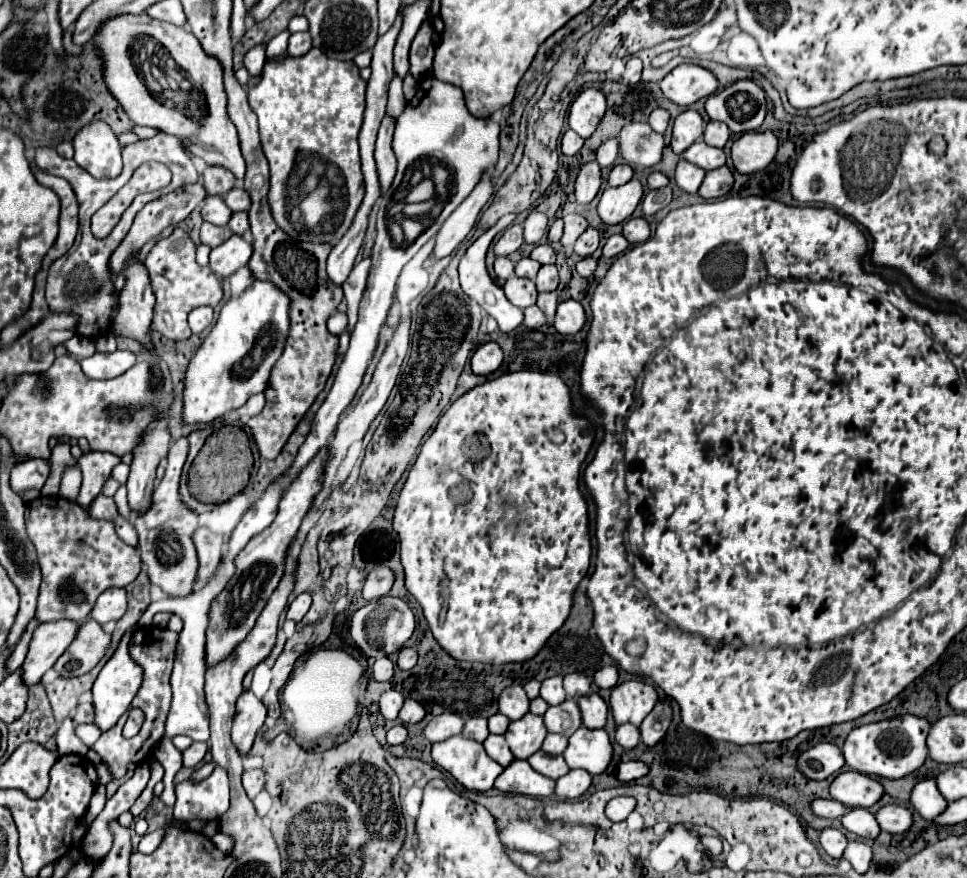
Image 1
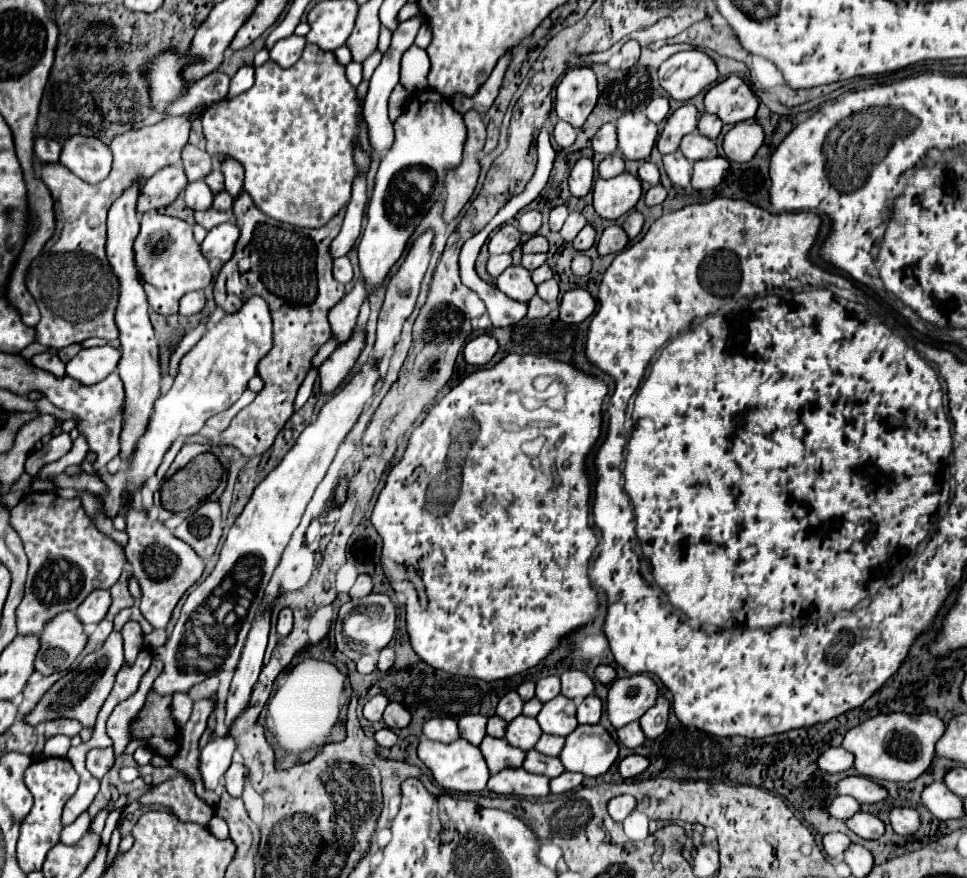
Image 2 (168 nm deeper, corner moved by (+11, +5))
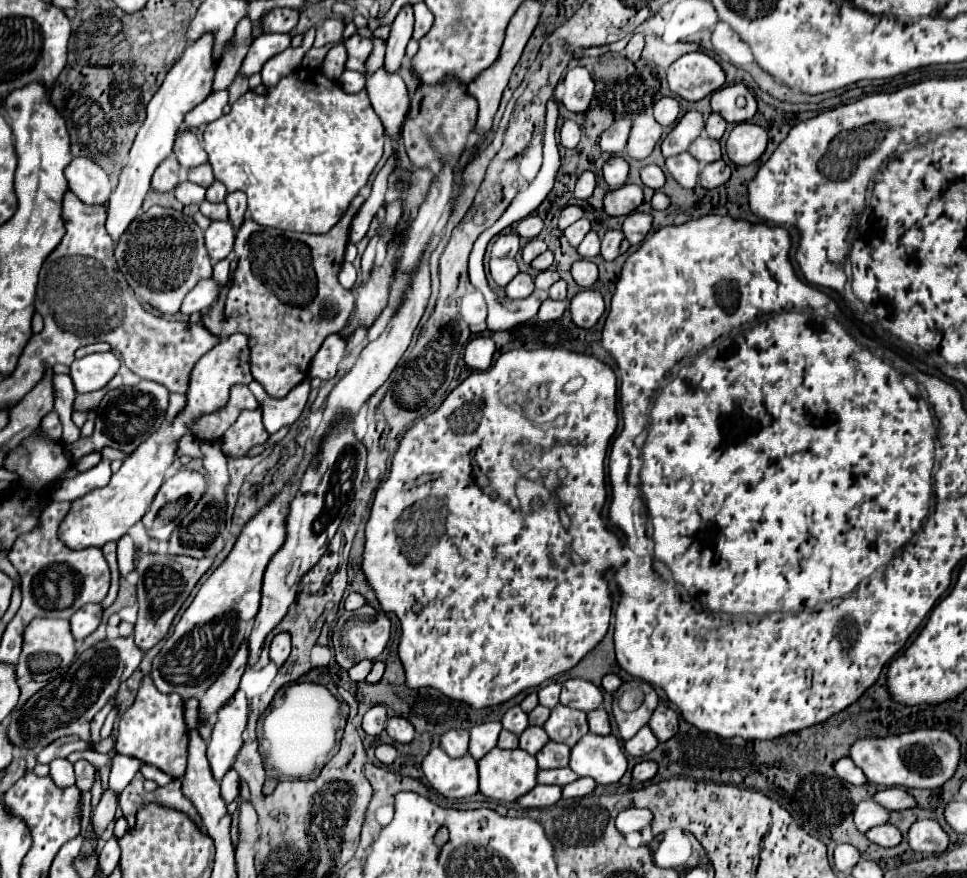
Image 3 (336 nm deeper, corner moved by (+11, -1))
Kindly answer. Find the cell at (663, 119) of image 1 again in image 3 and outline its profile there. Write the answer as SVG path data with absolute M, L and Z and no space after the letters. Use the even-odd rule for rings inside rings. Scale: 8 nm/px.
M665 97L661 101L655 103L655 119L659 121L659 125L667 127L671 125L679 115L679 103L673 97Z

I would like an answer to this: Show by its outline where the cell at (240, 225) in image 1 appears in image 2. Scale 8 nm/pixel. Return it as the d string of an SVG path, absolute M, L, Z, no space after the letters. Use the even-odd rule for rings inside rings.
M221 189L219 193L215 193L215 199L213 199L213 209L227 211L227 209L231 209L231 205L233 205L233 199L231 199L231 195L229 195L225 189Z

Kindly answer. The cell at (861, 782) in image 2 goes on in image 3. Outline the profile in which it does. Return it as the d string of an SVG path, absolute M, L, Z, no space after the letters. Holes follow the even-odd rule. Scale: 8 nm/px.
M895 787L895 789L881 789L871 799L875 803L879 803L881 807L889 809L889 811L899 811L899 809L915 807L915 799L907 791L903 791L899 787Z

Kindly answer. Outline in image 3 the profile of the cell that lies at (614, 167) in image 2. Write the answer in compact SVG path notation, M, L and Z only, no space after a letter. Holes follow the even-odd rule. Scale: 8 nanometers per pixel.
M611 157L607 159L607 163L603 165L603 177L607 181L609 187L619 187L625 183L627 179L627 173L629 173L629 165L623 157Z

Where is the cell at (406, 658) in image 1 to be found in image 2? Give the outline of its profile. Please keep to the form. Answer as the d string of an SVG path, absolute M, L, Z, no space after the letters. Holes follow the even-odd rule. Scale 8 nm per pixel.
M391 647L383 649L383 651L379 653L379 659L377 659L377 669L379 669L379 671L389 671L391 665L393 665L393 659L395 659L393 649L391 649Z

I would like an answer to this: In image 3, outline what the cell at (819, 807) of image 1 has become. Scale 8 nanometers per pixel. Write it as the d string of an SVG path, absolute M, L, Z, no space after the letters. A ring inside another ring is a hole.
M861 801L853 811L853 823L861 833L865 833L875 825L887 823L887 819L889 819L889 811L873 801Z

